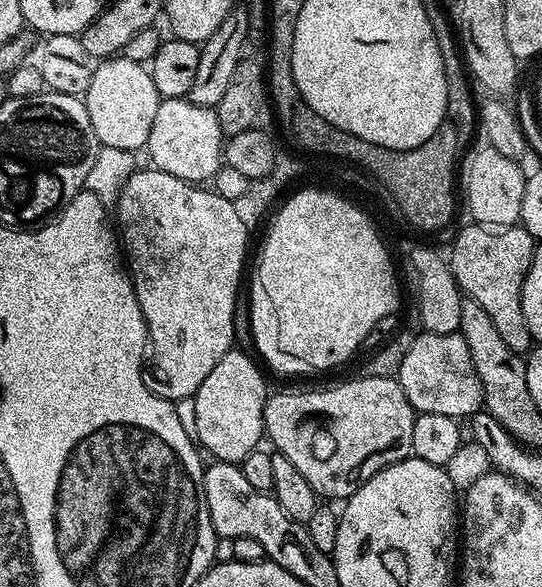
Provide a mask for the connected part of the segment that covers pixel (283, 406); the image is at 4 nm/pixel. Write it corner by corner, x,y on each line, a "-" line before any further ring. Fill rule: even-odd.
362,375
356,377
356,381
343,381
340,385
331,385
328,389
311,389
308,393
272,392
265,403
263,431
266,440
268,442
271,440
275,444
273,446
274,452
283,453
285,459
289,459
289,463
293,463
293,467
297,467
297,471
301,471
301,476
308,481
309,487
313,487
316,497
320,499
326,499
326,497
340,497
340,499
352,497
368,479
373,475
377,475
377,471
412,456
413,423
417,414
415,408
409,403
409,399
405,399
405,391
399,385
398,380
395,377
365,377

